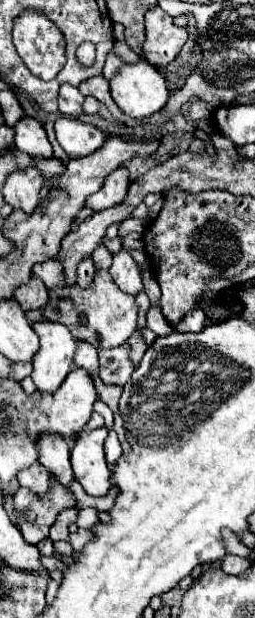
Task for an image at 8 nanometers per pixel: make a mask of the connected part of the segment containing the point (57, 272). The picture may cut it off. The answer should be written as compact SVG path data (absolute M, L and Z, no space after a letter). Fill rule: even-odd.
M51 257L43 263L33 266L33 275L39 277L47 289L55 287L65 287L65 273L63 273L63 263L57 257Z

